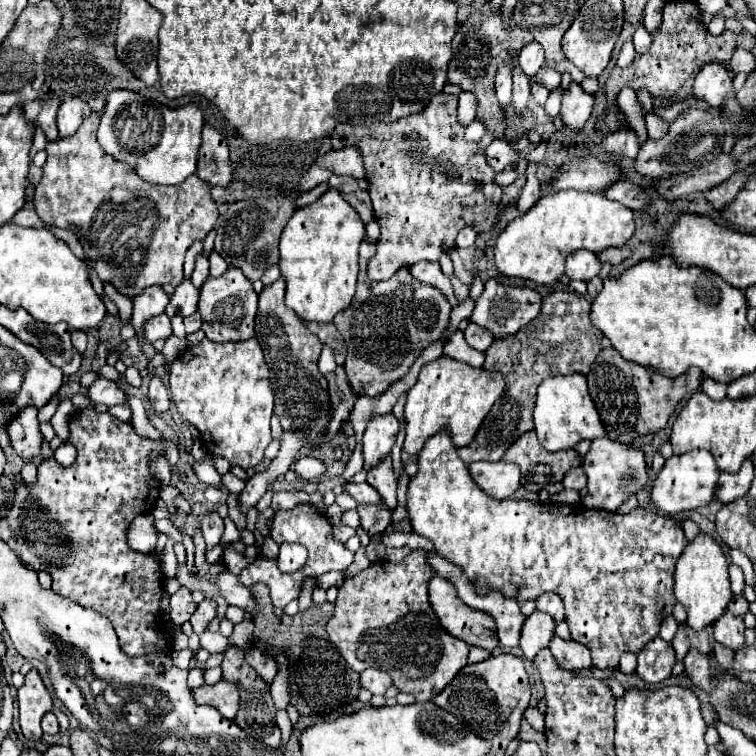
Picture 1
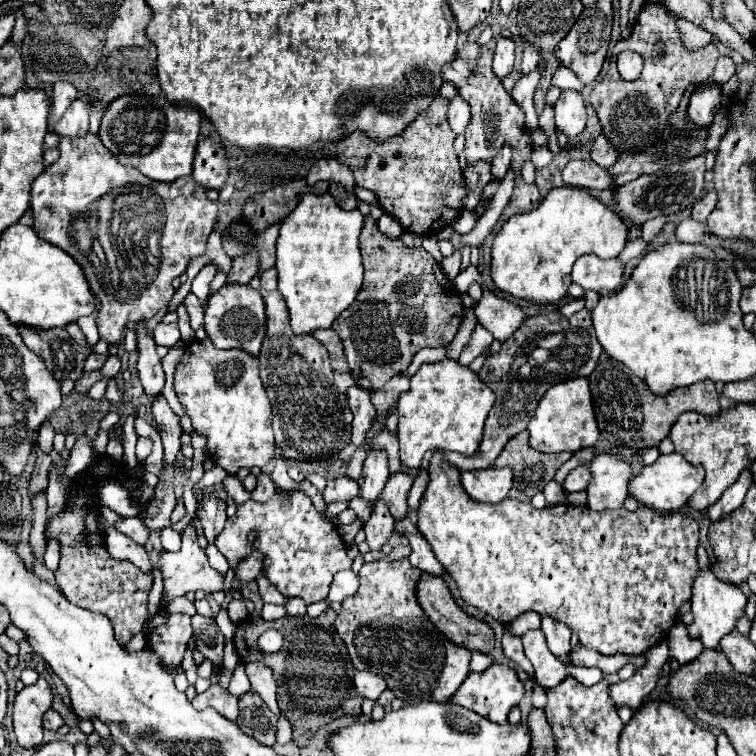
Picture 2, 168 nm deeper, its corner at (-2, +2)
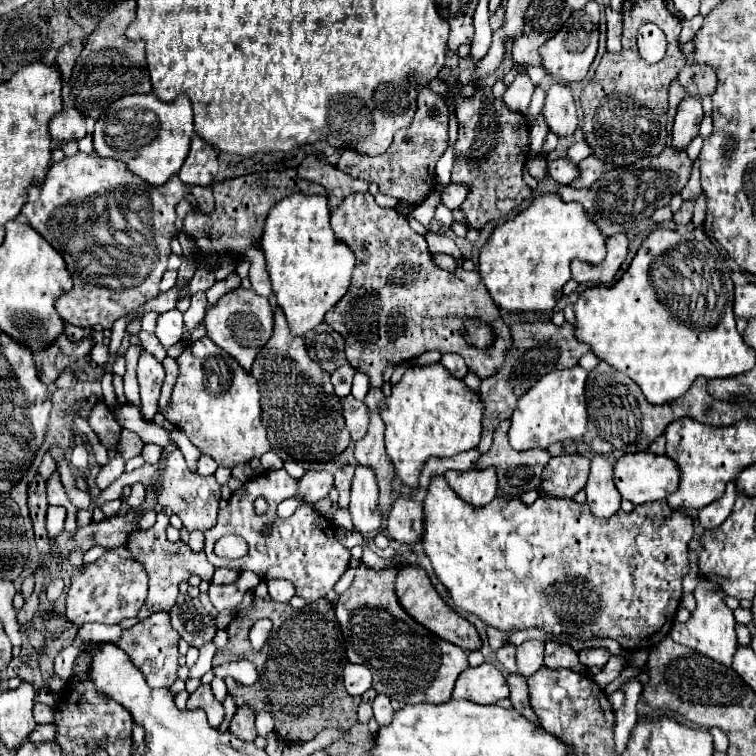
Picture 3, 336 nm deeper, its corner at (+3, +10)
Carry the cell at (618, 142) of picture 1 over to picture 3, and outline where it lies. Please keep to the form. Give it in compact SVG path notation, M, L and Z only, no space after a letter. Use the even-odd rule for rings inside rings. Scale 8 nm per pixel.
M582 140L582 142L576 142L574 146L570 146L570 150L568 150L568 158L572 160L572 162L580 162L580 160L584 160L584 158L588 158L592 154L592 148L590 148L590 144L586 144L586 140Z

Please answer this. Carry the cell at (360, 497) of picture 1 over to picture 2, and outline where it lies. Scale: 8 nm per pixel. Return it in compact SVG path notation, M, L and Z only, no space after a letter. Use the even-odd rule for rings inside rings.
M341 476L341 478L329 478L327 480L327 486L323 490L323 498L325 502L335 502L335 500L353 500L359 496L359 486L355 480L347 478L347 476Z

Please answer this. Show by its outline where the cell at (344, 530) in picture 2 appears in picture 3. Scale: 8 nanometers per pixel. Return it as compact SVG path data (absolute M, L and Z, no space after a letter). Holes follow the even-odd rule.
M362 464L356 466L348 510L352 516L352 524L360 534L374 532L382 526L382 514L376 508L376 500L378 500L378 486L374 468Z

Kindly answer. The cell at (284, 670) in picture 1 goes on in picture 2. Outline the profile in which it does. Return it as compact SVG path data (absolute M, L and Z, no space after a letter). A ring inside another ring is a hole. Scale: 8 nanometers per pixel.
M281 714L277 722L277 744L287 744L289 740L291 740L291 726L289 726L289 720Z

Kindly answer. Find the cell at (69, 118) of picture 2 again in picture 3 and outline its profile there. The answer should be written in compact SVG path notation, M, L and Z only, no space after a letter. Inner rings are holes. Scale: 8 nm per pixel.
M64 104L62 112L50 120L50 134L54 140L78 140L86 136L84 116L72 104Z

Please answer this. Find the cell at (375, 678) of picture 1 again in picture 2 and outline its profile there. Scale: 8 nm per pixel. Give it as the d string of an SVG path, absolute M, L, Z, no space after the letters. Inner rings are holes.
M367 670L355 672L353 684L355 684L357 694L363 698L369 698L369 700L377 700L379 694L387 688L387 684L381 676L375 676L373 672L367 672Z

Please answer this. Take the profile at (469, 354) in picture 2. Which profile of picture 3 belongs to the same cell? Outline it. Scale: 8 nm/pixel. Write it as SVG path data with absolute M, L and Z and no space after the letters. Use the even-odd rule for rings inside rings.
M444 354L442 356L442 360L440 360L454 376L458 376L458 378L464 378L464 374L466 374L466 364L464 364L464 358L460 356L460 354Z

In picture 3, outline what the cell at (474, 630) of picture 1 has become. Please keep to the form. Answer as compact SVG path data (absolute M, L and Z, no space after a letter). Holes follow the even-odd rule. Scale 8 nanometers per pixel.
M418 566L400 568L400 572L396 576L396 594L398 594L400 604L406 606L406 612L410 612L410 616L414 616L422 626L426 626L428 630L432 630L440 638L444 638L448 642L454 642L454 644L466 648L468 652L470 650L478 650L482 646L482 640L480 640L476 628L468 620L464 620L462 616L458 616L458 614L454 614L454 612L450 612L446 608L444 600L440 598L440 594L432 586L426 570L422 570Z

